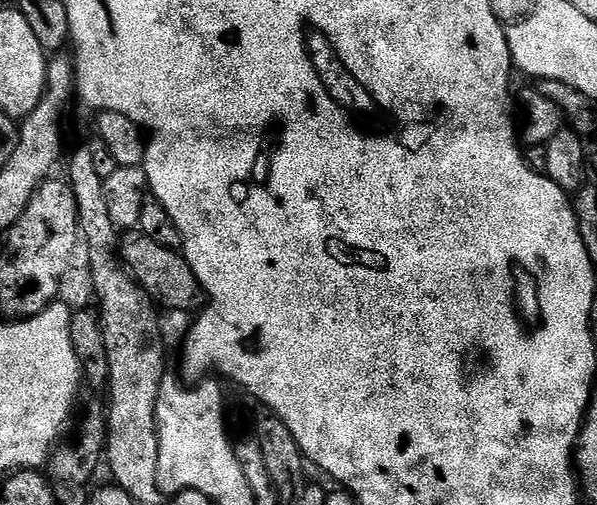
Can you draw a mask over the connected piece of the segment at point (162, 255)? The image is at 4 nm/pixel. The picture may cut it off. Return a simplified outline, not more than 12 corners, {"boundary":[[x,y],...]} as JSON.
{"boundary":[[138,229],[119,240],[128,274],[161,308],[206,296],[180,251]]}

